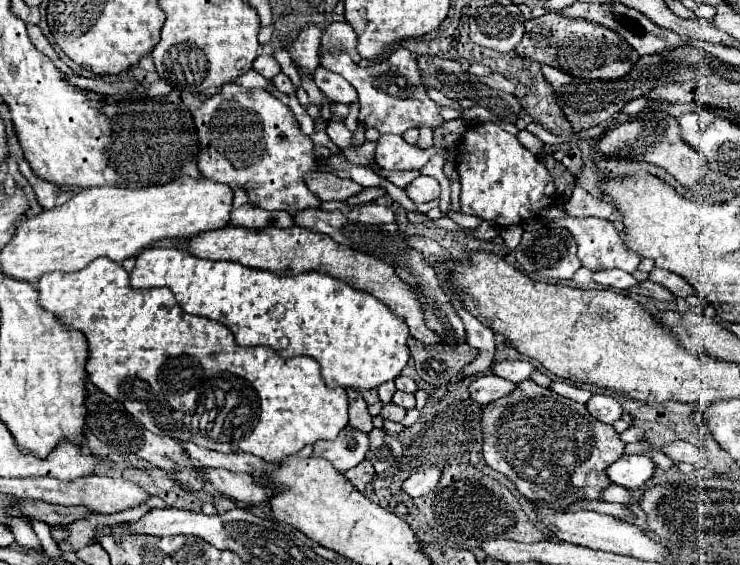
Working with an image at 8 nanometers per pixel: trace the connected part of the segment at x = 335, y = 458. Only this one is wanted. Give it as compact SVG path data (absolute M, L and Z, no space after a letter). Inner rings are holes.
M345 426L335 440L319 440L313 444L313 456L329 460L341 474L365 460L367 450L367 434L353 430L351 426Z

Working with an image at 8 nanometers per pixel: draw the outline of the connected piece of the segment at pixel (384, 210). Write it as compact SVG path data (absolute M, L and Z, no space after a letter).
M379 204L355 206L353 210L347 212L347 218L351 222L361 222L361 224L387 224L395 220L393 212L387 206L379 206Z

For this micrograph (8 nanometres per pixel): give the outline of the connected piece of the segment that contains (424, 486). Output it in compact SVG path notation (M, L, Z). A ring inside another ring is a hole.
M439 468L419 470L419 472L413 472L413 474L403 482L403 490L405 490L405 494L409 494L411 498L419 498L419 496L425 496L425 494L433 492L433 488L437 486L439 478L441 478L441 470L439 470Z

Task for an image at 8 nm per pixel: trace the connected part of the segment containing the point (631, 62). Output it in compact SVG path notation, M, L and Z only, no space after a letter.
M549 12L541 18L527 20L525 34L517 44L515 52L521 58L549 64L571 76L593 80L617 80L625 76L639 60L639 54L617 32L589 20L567 18L559 12Z

